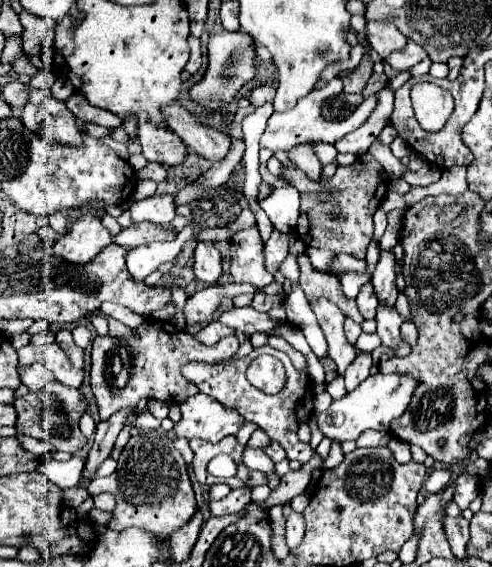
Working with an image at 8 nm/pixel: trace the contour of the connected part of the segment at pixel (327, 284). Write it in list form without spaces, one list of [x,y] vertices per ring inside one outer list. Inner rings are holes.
[[[302,255],[298,259],[298,265],[300,265],[300,283],[302,283],[302,289],[306,293],[306,299],[308,301],[316,301],[316,299],[328,299],[332,301],[334,305],[340,307],[340,311],[354,319],[356,323],[362,323],[364,317],[360,315],[358,307],[356,307],[356,301],[350,301],[344,293],[342,293],[342,285],[338,281],[336,275],[330,275],[330,273],[322,273],[318,269],[312,267],[310,259],[306,255]]]

